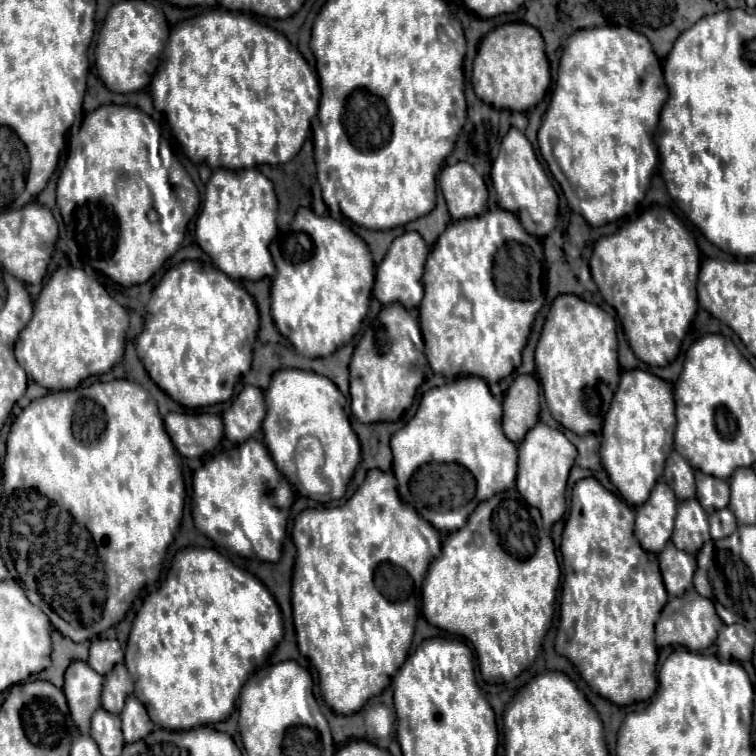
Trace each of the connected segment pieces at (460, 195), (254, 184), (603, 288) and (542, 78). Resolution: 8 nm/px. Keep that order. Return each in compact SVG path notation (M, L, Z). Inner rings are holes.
M458 161L442 169L440 189L444 193L452 219L476 217L476 213L482 213L486 209L486 183L466 161Z
M218 169L206 183L204 207L196 219L196 243L210 255L214 265L232 279L272 277L274 265L268 245L276 237L276 193L258 169L232 173Z
M652 207L650 213L640 215L636 221L628 223L614 235L602 237L594 245L594 253L590 259L592 279L596 281L604 301L616 309L626 339L634 349L636 357L650 367L664 367L674 361L680 352L682 339L689 327L692 327L698 309L694 287L697 286L700 271L700 257L701 253L692 233L670 209L664 207Z
M506 23L492 29L480 43L474 59L472 87L484 103L496 109L528 111L550 87L550 67L544 53L544 39L536 27L528 23ZM490 75L492 75L492 103L490 103Z

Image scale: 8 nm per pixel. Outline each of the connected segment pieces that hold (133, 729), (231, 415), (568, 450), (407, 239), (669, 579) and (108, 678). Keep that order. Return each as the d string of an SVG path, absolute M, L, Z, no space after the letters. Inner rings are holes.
M134 695L128 697L126 707L120 713L120 719L122 719L122 733L124 733L126 743L140 741L154 729L154 723L150 721L144 705Z
M246 385L232 405L222 413L226 439L232 443L248 441L262 425L264 393L254 385Z
M536 423L524 437L524 441L518 445L518 477L516 477L516 487L518 493L542 513L544 527L550 527L556 523L564 511L566 511L566 481L568 473L574 465L576 459L576 447L566 439L566 435L558 429L552 429L544 423Z
M412 231L396 237L384 257L384 261L378 265L375 274L373 296L382 303L390 305L400 301L406 309L416 309L422 301L424 287L422 287L422 271L424 271L424 261L428 255L428 245L424 243L422 235Z
M668 541L664 551L658 555L660 559L660 571L666 585L666 591L676 597L692 587L692 577L696 573L696 557L688 555L686 551L680 551L674 547L674 543Z
M118 663L108 675L104 675L104 691L102 691L102 707L110 713L118 715L124 707L126 697L132 693L134 685L132 679L124 667L124 663Z

